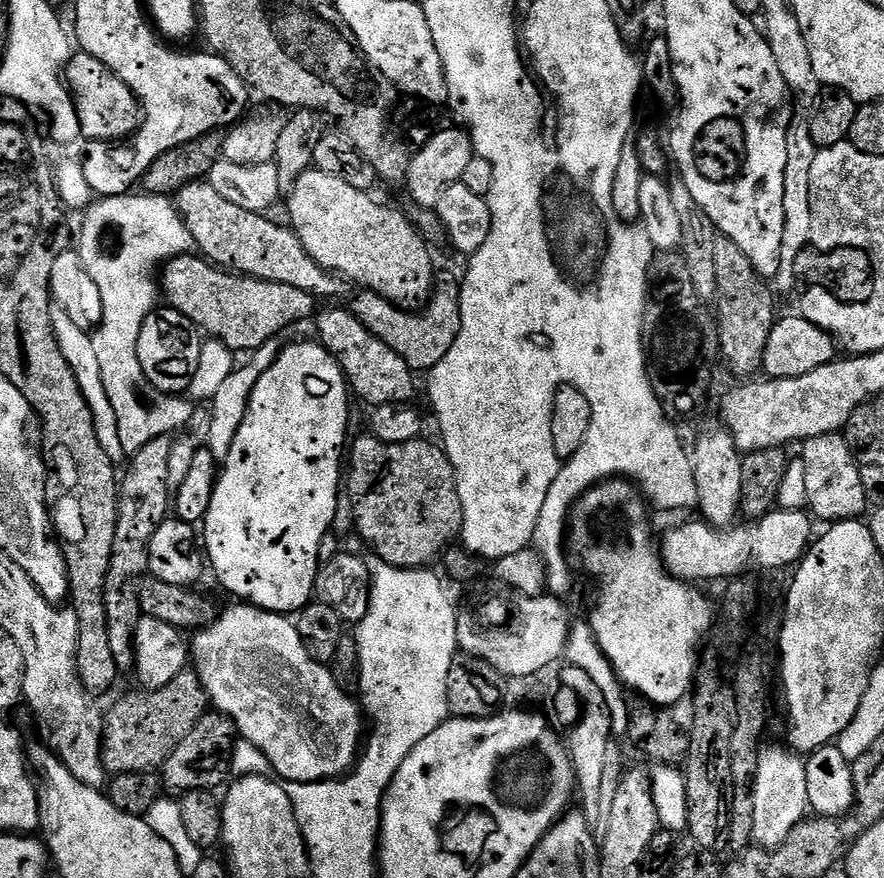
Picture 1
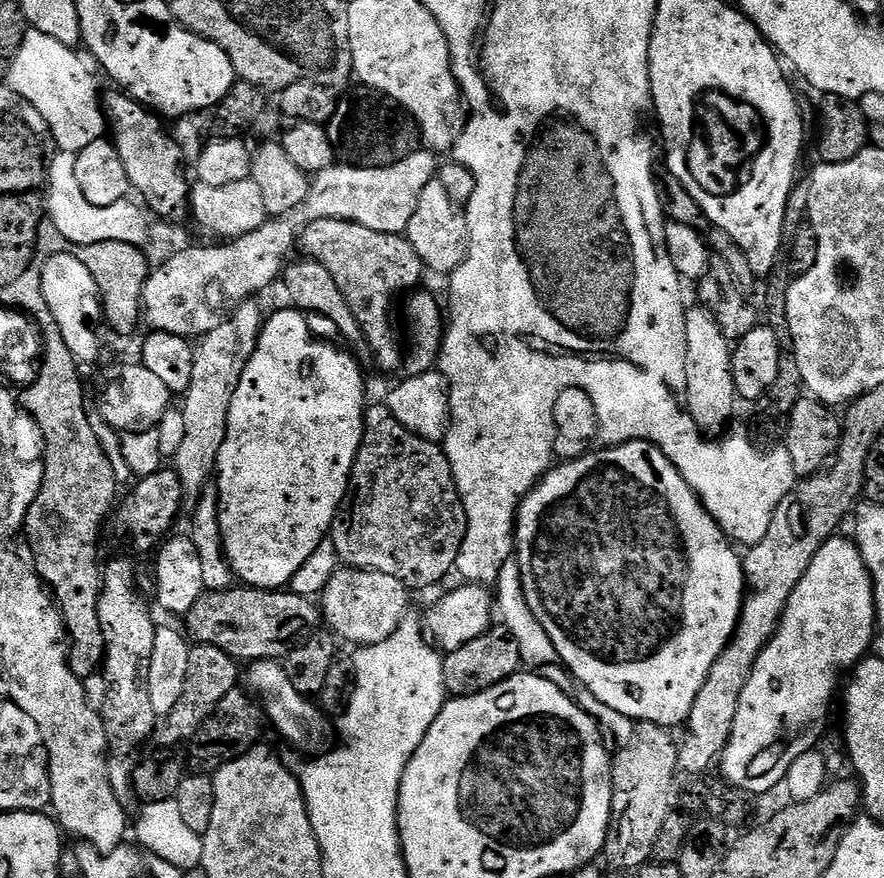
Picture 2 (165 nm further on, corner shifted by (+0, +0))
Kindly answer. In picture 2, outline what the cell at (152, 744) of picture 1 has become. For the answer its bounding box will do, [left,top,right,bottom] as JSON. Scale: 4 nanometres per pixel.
[154,644,242,748]

